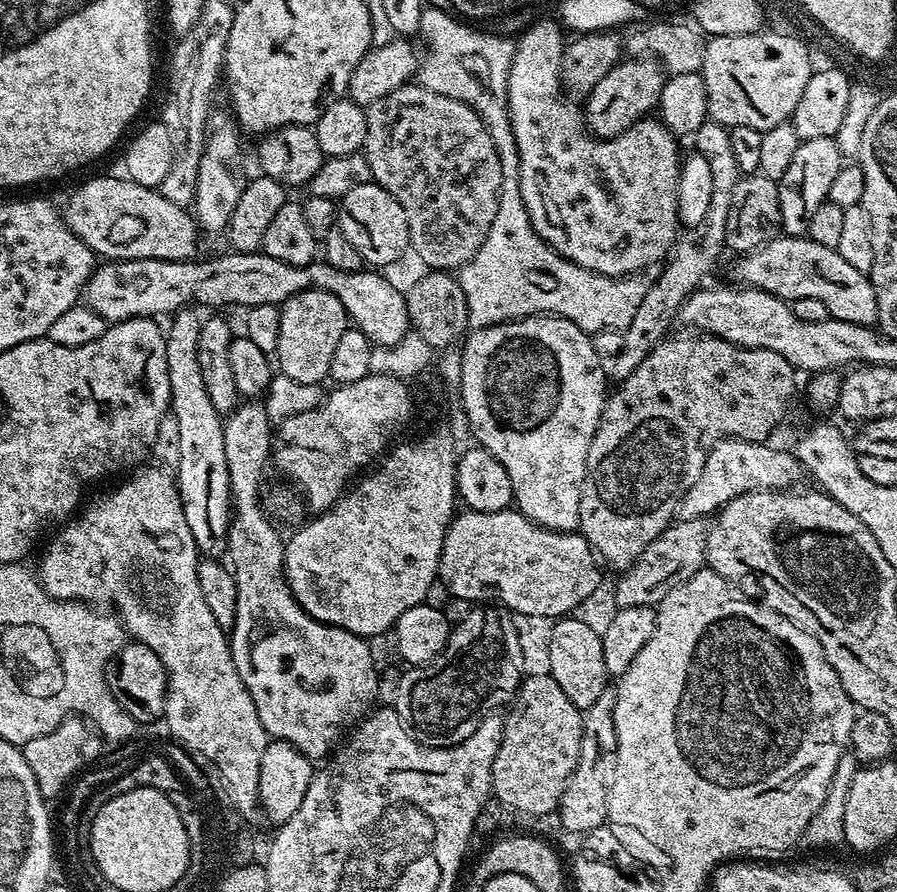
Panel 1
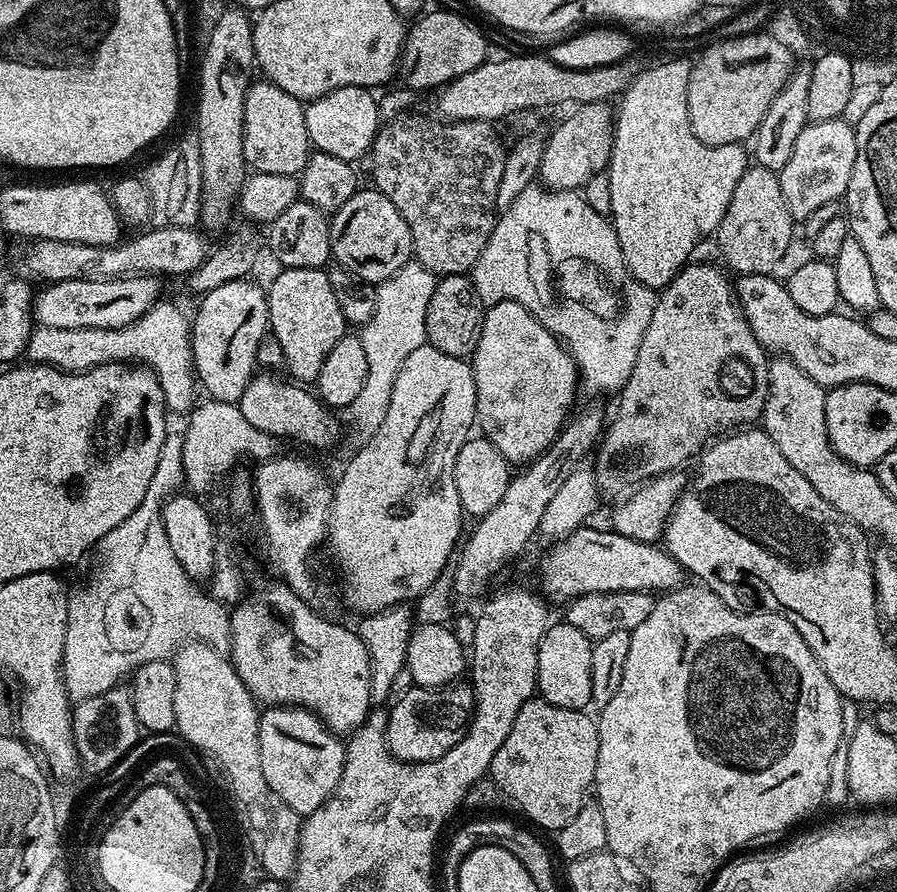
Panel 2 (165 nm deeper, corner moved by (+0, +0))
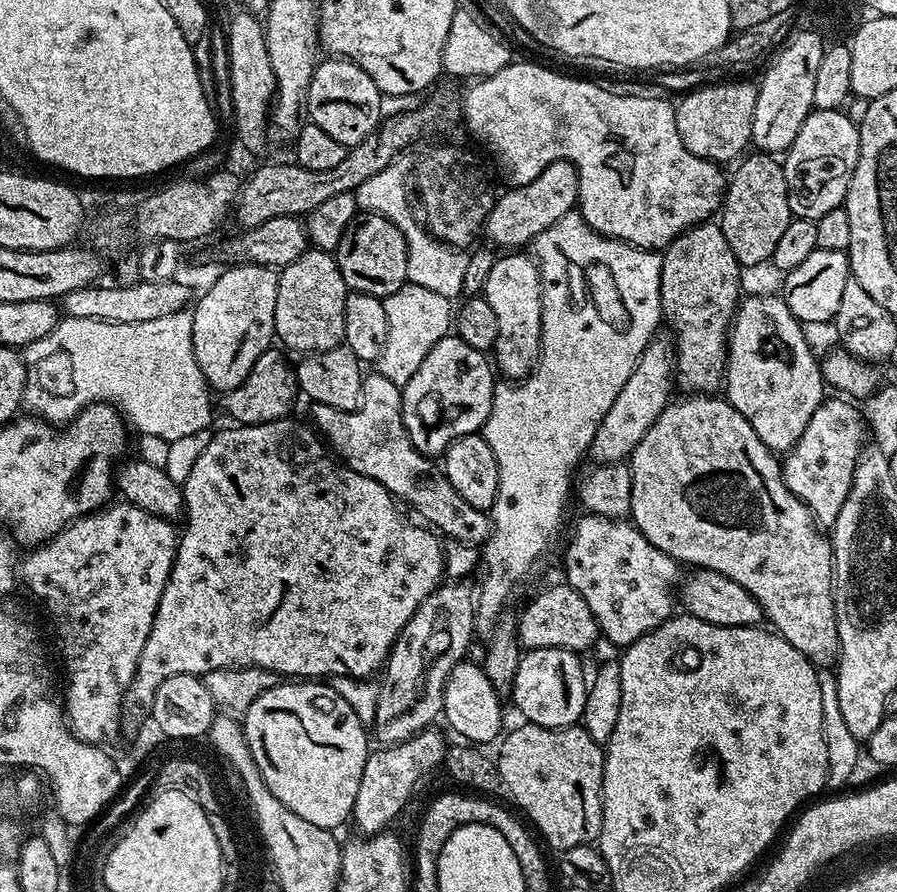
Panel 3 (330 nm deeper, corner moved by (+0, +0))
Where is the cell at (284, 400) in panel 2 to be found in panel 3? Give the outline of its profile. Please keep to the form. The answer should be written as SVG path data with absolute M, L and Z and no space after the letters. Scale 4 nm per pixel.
M373 371L364 376L364 388L360 392L360 405L354 411L338 410L334 406L313 403L311 423L317 433L326 441L329 449L350 470L374 478L401 505L413 508L425 525L449 540L480 546L490 536L490 516L487 511L470 506L454 486L436 468L431 459L421 454L410 442L406 426L402 422L402 389L394 386L390 378L382 378L380 372Z

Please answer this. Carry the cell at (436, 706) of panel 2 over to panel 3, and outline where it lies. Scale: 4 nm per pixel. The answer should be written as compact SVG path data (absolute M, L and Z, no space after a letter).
M429 726L400 744L389 744L369 751L368 761L362 770L362 782L358 782L358 798L352 807L352 822L355 822L361 835L379 835L408 804L416 783L423 776L439 769L444 762L446 743L440 732Z

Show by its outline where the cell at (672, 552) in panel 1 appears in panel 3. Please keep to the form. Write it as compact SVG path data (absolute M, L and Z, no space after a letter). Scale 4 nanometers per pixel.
M559 583L538 593L525 606L520 620L515 621L516 638L520 641L521 649L569 648L574 653L584 654L596 639L601 639L600 627L586 606L586 598L582 598L582 594L578 594L578 590L574 590L568 583Z

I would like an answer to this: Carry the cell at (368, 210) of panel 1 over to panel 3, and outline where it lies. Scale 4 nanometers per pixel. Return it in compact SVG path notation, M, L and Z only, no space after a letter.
M357 211L350 226L346 226L334 255L338 270L342 270L342 278L353 293L383 298L408 283L406 238L394 222L377 212Z

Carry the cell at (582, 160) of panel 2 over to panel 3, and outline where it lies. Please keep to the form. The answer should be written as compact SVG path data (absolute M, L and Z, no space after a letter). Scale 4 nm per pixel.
M559 160L546 166L546 170L542 170L534 182L526 182L526 186L509 187L504 191L508 192L501 196L499 193L493 199L492 209L484 219L482 229L483 235L488 235L488 240L500 250L520 250L523 244L524 247L531 245L536 236L546 230L546 226L554 226L558 218L573 211L580 198L576 168L569 160Z

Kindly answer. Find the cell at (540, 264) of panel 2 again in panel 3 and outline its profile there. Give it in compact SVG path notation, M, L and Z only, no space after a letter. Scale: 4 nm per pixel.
M573 210L566 213L562 218L558 218L558 222L554 222L554 226L546 226L546 230L542 230L542 234L538 234L535 240L532 241L530 245L531 255L536 261L537 268L540 269L540 301L542 302L542 322L540 323L540 354L545 361L552 360L552 368L544 368L545 366L537 366L532 369L531 373L524 377L523 380L512 383L512 382L500 382L497 383L496 389L494 390L494 398L492 399L492 405L490 406L490 414L486 418L484 427L482 429L482 435L490 446L490 450L494 450L494 458L498 462L498 498L494 502L494 506L490 510L490 538L485 540L482 545L482 564L485 568L488 567L488 573L484 576L484 581L475 589L475 612L476 612L476 624L475 631L477 633L488 634L491 633L492 629L496 627L498 621L505 615L504 603L508 600L508 595L516 588L516 583L531 570L536 564L536 559L543 554L548 548L548 543L552 540L552 535L556 532L556 527L560 524L560 515L564 512L564 503L568 500L568 479L572 476L572 467L579 462L583 456L591 449L592 442L594 440L594 434L598 434L598 426L602 422L602 418L606 414L606 410L610 410L610 406L614 406L614 398L618 398L618 394L622 391L622 386L626 386L626 378L630 378L630 374L634 374L634 366L638 362L638 358L642 354L642 350L646 350L648 341L652 339L654 333L657 331L656 328L659 324L662 324L662 313L660 310L660 271L662 270L662 262L664 261L663 255L659 251L649 250L646 248L636 248L633 244L628 244L625 240L615 240L612 236L603 236L600 232L595 232L595 230L586 223L584 217L580 215L579 211Z

